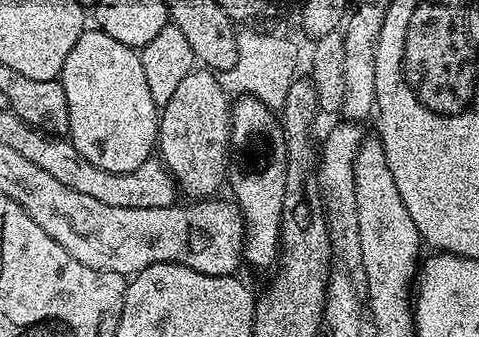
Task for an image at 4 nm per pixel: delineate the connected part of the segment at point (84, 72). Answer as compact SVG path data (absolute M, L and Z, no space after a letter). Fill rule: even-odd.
M84 29L77 44L73 44L73 52L69 52L65 60L61 81L65 100L69 100L69 141L81 156L85 156L85 160L89 160L89 164L97 164L97 168L105 168L105 172L124 174L133 172L133 168L141 168L141 164L153 157L159 140L161 110L149 92L145 68L141 68L141 60L132 47L121 44L121 40L113 40L113 36L104 30Z

